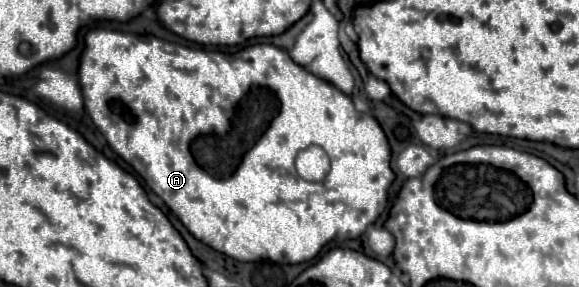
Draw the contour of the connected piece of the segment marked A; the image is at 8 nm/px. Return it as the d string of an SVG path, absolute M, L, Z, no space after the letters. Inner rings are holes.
M93 28L85 34L85 48L79 58L79 86L83 92L83 102L85 102L87 114L91 116L91 120L99 128L99 132L105 136L109 146L127 164L131 164L135 168L135 172L145 180L145 184L177 214L177 218L183 222L183 226L197 240L201 240L203 244L211 246L213 250L223 252L235 260L241 260L241 262L271 260L277 264L281 264L283 258L285 258L285 264L299 264L299 262L313 260L327 242L331 242L335 238L347 240L347 238L361 236L365 232L365 228L369 224L373 224L377 220L377 216L387 206L387 190L389 190L395 174L389 166L389 160L391 160L389 142L387 142L379 122L369 114L357 112L347 94L339 92L329 82L317 78L315 74L311 74L305 68L301 68L299 64L295 64L289 58L289 54L277 46L253 44L253 46L247 46L245 50L235 52L235 54L227 54L227 52L219 52L219 50L187 48L187 46L159 40L155 36L127 34L127 32L109 30L109 28ZM311 144L321 146L331 160L331 170L329 170L327 178L323 182L315 182L315 184L299 178L299 174L295 172L297 152Z

